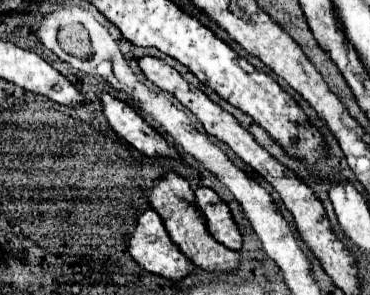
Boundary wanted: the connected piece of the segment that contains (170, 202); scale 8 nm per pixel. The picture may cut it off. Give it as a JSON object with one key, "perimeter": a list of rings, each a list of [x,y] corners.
{"perimeter":[[[168,170],[168,172],[162,174],[162,178],[156,180],[156,186],[150,190],[150,206],[160,214],[170,240],[182,250],[182,254],[186,254],[186,258],[192,264],[196,264],[204,270],[210,270],[210,272],[214,272],[214,270],[228,272],[228,270],[236,268],[236,264],[240,260],[240,254],[228,250],[226,246],[222,246],[220,242],[216,242],[208,234],[204,218],[194,204],[194,192],[192,192],[190,184],[180,174]]]}

